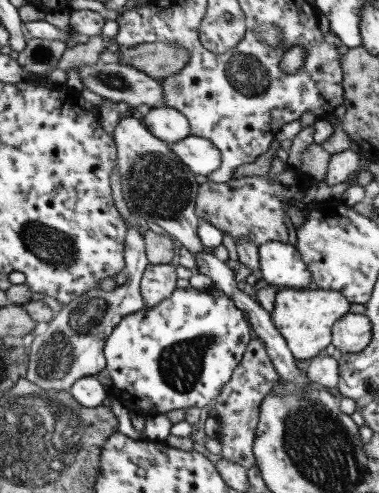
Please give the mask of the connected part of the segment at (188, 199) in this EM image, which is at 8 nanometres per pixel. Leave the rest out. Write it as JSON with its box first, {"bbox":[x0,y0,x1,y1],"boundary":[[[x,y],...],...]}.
{"bbox":[112,114,204,255],"boundary":[[[129,114],[121,116],[115,123],[112,140],[116,149],[119,184],[127,208],[155,222],[164,234],[177,240],[192,255],[204,252],[197,237],[195,202],[198,184],[195,175],[185,168],[165,142],[151,135],[142,121]]]}

